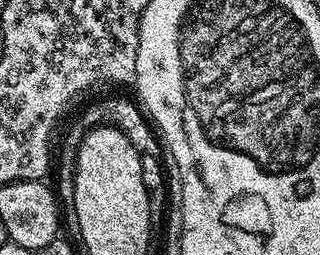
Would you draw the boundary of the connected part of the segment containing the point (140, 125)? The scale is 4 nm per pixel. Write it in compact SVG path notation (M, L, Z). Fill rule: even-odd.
M100 99L97 103L90 104L89 107L77 117L76 124L65 133L64 139L68 143L64 143L60 147L60 168L56 171L56 183L54 182L54 190L61 204L71 204L72 198L74 197L74 189L72 188L74 156L77 147L80 146L81 139L83 139L84 134L92 130L92 128L101 125L116 127L120 131L123 131L124 136L134 145L134 149L142 153L144 158L144 184L153 200L160 201L160 199L167 197L168 191L164 188L163 177L160 176L160 163L158 160L152 159L156 155L156 143L158 147L157 132L154 130L151 122L146 118L145 112L141 110L133 100L132 103L128 99Z

